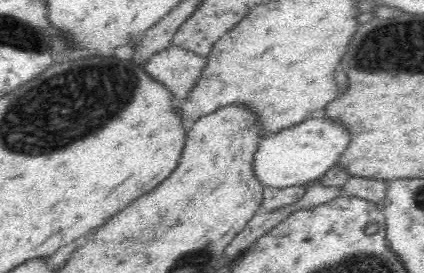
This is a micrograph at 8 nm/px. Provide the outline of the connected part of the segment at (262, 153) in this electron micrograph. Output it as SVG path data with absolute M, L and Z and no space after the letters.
M323 113L314 114L300 124L264 136L256 148L252 171L264 188L318 183L321 176L338 163L342 152L350 144L350 138L352 135L342 122L332 121L330 117L324 117Z

